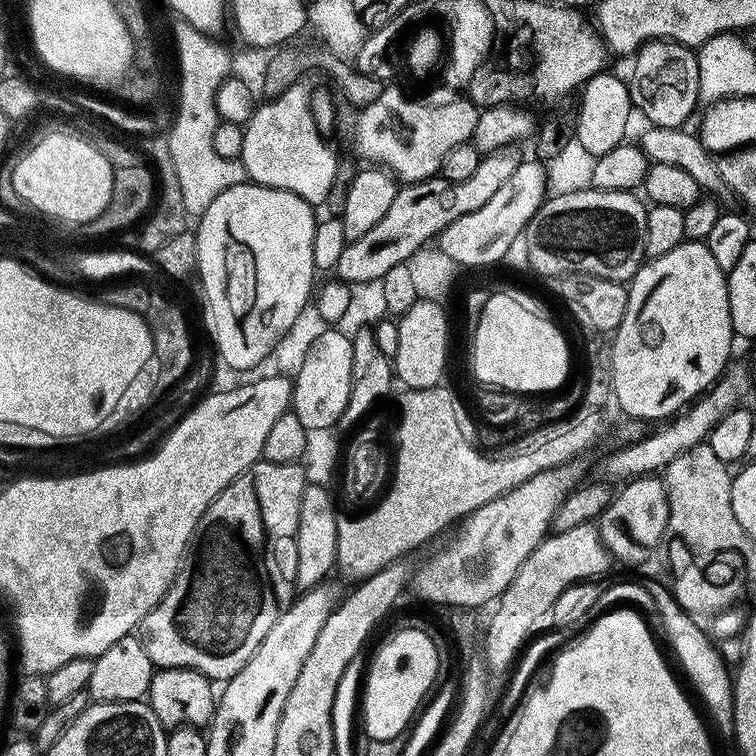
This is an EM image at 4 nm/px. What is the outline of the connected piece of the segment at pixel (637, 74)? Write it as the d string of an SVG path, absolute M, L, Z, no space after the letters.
M650 40L639 52L635 53L636 65L632 68L632 80L627 81L628 93L632 99L633 109L640 112L649 121L649 125L657 128L684 128L691 118L696 104L701 103L700 83L698 82L697 53L684 44L676 44L673 40Z

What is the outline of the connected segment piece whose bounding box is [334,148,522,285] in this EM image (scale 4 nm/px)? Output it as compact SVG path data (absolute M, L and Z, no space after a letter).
M504 148L501 152L485 155L478 170L474 170L473 176L466 178L466 182L450 182L437 174L415 184L404 184L390 210L382 214L378 226L366 230L362 238L348 241L336 263L335 279L345 282L361 280L364 284L375 285L393 266L406 264L417 251L431 245L452 222L486 205L521 162L522 156L516 150Z

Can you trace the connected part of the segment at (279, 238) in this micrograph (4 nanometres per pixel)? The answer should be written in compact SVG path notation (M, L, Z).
M245 182L238 186L230 186L230 190L222 190L214 202L210 202L210 210L206 210L198 217L198 226L194 231L198 242L198 284L204 287L204 300L208 305L204 308L204 320L208 323L208 332L220 351L219 359L234 368L248 368L254 366L266 358L267 354L279 342L287 331L294 326L298 314L302 313L304 307L310 304L310 297L313 295L312 276L312 251L314 250L314 230L318 223L317 217L312 217L313 205L307 204L302 198L298 198L292 192L283 192L281 188L268 188L265 184L254 184Z

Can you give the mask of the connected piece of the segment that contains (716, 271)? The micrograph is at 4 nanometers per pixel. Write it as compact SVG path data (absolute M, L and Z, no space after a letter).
M685 242L678 245L670 254L662 254L655 257L651 262L645 262L640 265L636 275L632 277L627 285L628 301L626 302L626 314L622 322L610 340L612 350L612 391L614 400L620 403L620 408L624 412L629 412L632 418L637 421L644 420L662 420L667 421L675 417L685 406L691 405L701 394L708 391L722 373L729 367L730 359L728 355L732 352L732 340L734 333L732 323L730 322L730 302L728 301L728 277L714 262L714 254L710 254L707 243L704 242Z

